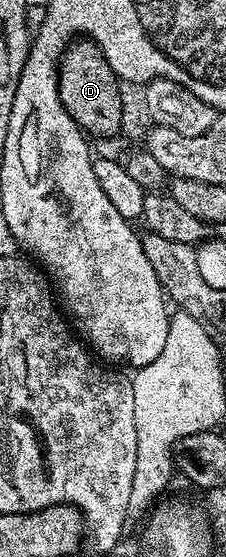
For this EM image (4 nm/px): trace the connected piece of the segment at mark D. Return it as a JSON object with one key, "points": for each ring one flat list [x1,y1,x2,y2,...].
{"points":[[78,38,58,61,58,102,90,136,114,136,122,128,122,88,117,74,108,66,100,46,89,38]]}

